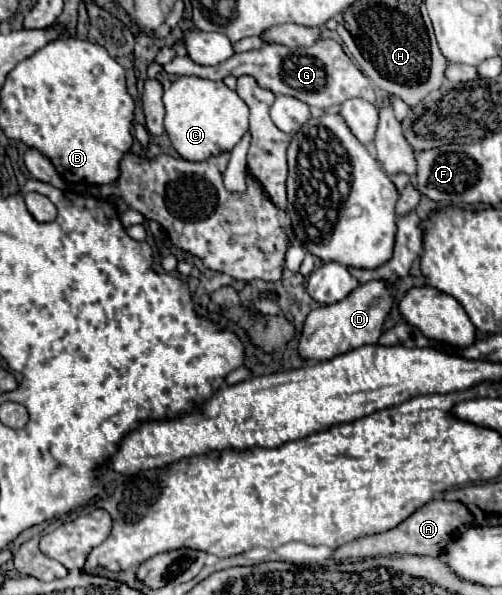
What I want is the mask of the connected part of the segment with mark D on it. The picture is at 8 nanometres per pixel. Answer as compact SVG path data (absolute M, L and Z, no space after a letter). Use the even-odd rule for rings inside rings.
M375 279L375 281L359 285L343 301L311 311L305 321L301 341L299 341L301 357L325 361L341 353L347 353L351 349L357 349L361 345L375 345L383 333L383 323L387 315L391 313L393 301L395 301L395 291L393 291L391 281Z

